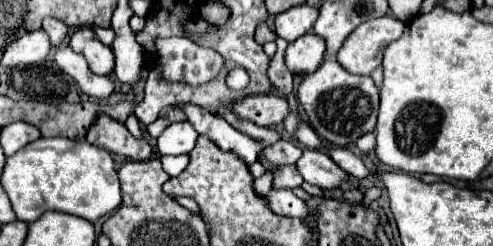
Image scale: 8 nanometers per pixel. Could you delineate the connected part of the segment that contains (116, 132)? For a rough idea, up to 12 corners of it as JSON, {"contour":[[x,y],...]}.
{"contour":[[99,116],[87,142],[127,160],[145,162],[151,146],[125,124]]}

